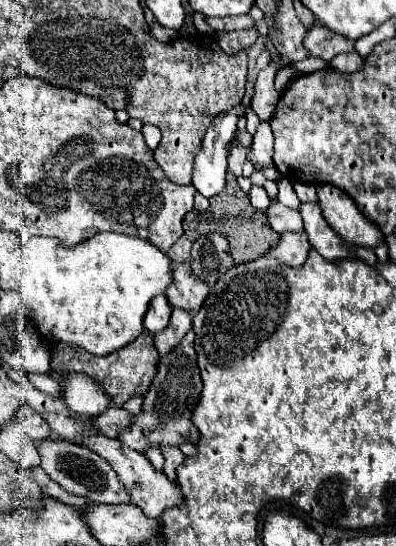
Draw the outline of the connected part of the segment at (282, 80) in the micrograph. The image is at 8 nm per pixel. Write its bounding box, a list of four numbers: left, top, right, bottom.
[274,65,296,93]

